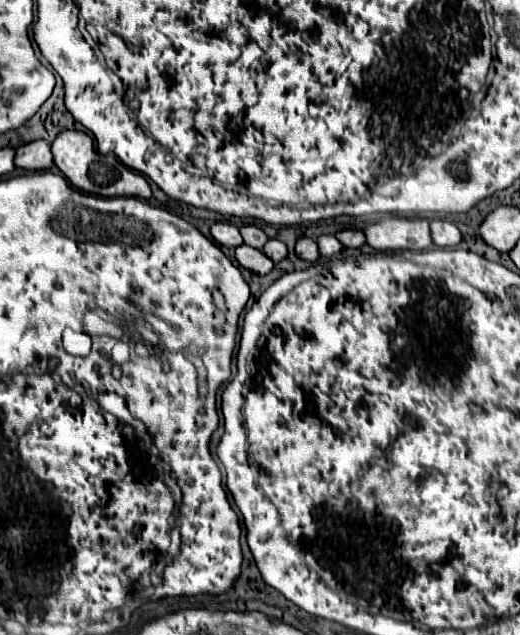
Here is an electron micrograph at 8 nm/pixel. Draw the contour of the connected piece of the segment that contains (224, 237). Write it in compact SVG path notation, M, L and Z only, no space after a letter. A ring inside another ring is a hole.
M215 222L211 226L211 236L217 244L227 246L227 248L235 248L243 244L243 238L239 234L239 228L233 224L225 224L225 222Z

